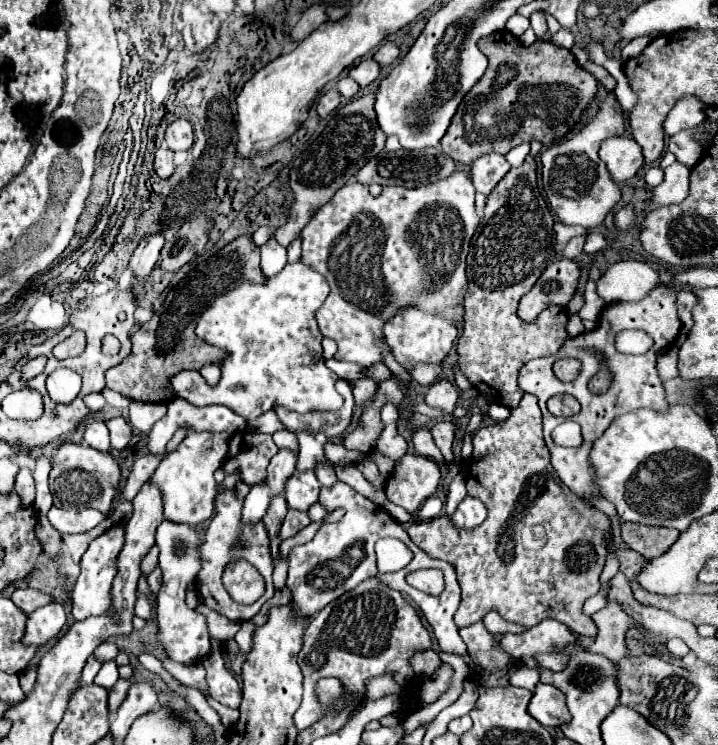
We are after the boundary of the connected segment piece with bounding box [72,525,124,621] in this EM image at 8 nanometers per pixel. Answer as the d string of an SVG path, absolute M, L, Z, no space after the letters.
M114 525L106 533L102 533L98 539L90 543L86 553L82 555L80 567L82 573L74 583L72 589L72 615L76 621L82 621L90 615L100 615L108 613L108 593L112 587L112 577L116 575L116 557L124 545L124 525Z

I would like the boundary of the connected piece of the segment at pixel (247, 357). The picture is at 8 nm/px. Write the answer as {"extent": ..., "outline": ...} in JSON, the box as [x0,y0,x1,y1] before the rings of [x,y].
{"extent":[172,263,342,421],"outline":[[[304,263],[286,265],[282,273],[268,279],[268,283],[252,285],[238,281],[228,293],[220,295],[198,319],[196,335],[204,339],[210,345],[216,345],[220,349],[228,351],[226,361],[222,367],[222,379],[216,387],[206,385],[200,373],[194,371],[182,371],[176,377],[172,377],[172,387],[176,389],[176,397],[184,397],[188,403],[196,407],[204,405],[226,405],[238,415],[242,415],[246,421],[254,421],[258,415],[266,413],[274,405],[282,405],[296,413],[308,413],[308,411],[338,411],[342,407],[342,397],[336,393],[334,383],[338,381],[336,373],[332,373],[322,357],[322,335],[318,331],[316,323],[316,309],[322,305],[322,301],[328,297],[330,289],[324,277],[312,269],[308,269]]]}

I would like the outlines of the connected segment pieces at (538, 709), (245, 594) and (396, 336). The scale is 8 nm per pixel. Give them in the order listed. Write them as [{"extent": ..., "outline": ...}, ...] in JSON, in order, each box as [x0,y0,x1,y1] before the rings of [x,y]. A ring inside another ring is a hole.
[{"extent":[528,683,570,729],"outline":[[[546,683],[536,685],[536,691],[534,691],[534,697],[528,705],[528,711],[544,727],[556,729],[556,727],[570,721],[570,711],[566,707],[564,693],[552,685],[546,685]]]},{"extent":[222,561,264,605],"outline":[[[232,561],[224,569],[222,581],[230,597],[242,605],[258,601],[264,593],[264,579],[248,561]]]},{"extent":[384,307,458,369],"outline":[[[408,307],[398,311],[398,315],[392,321],[388,321],[388,325],[384,325],[384,335],[386,335],[386,343],[392,349],[394,359],[402,367],[410,369],[412,365],[422,361],[432,361],[432,363],[442,361],[452,349],[458,329],[452,323],[444,321],[442,317],[436,317],[436,313],[424,313],[418,307]]]}]

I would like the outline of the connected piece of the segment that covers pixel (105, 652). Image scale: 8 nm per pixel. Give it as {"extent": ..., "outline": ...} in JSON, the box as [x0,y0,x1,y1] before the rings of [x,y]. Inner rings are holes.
{"extent":[94,643,118,663],"outline":[[[104,643],[104,645],[100,645],[98,649],[96,649],[96,653],[94,653],[94,657],[98,659],[98,661],[102,661],[102,663],[106,663],[106,661],[112,661],[114,657],[118,655],[118,647],[114,645],[114,643]]]}

